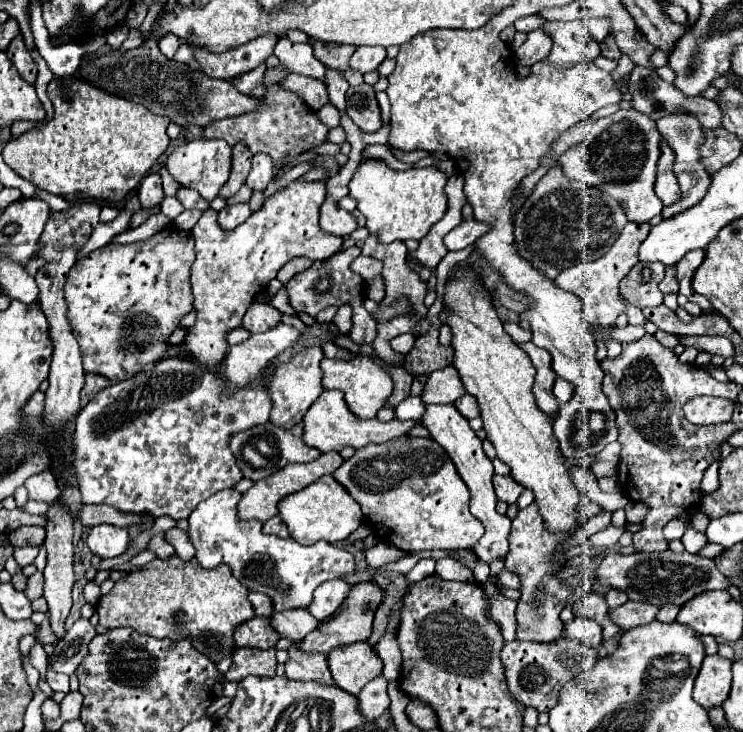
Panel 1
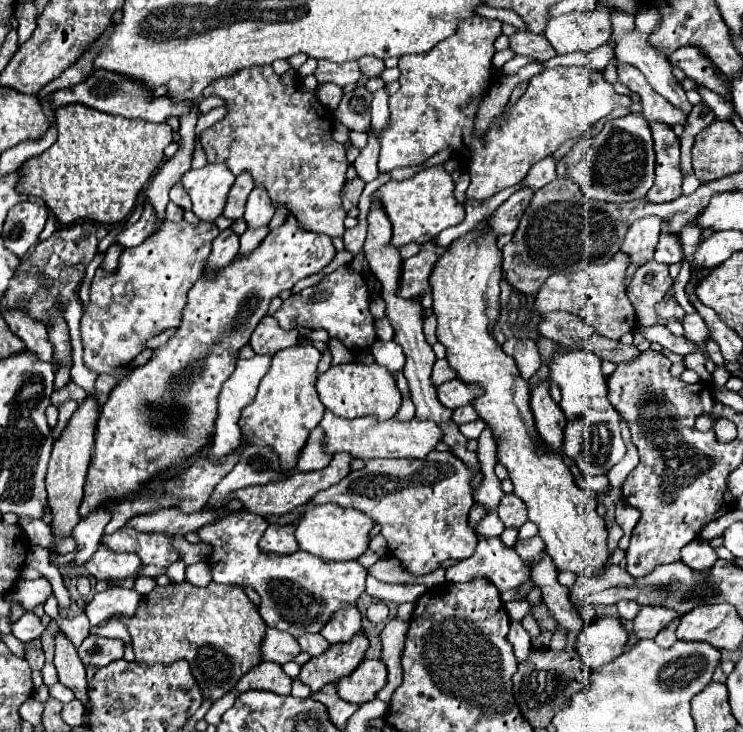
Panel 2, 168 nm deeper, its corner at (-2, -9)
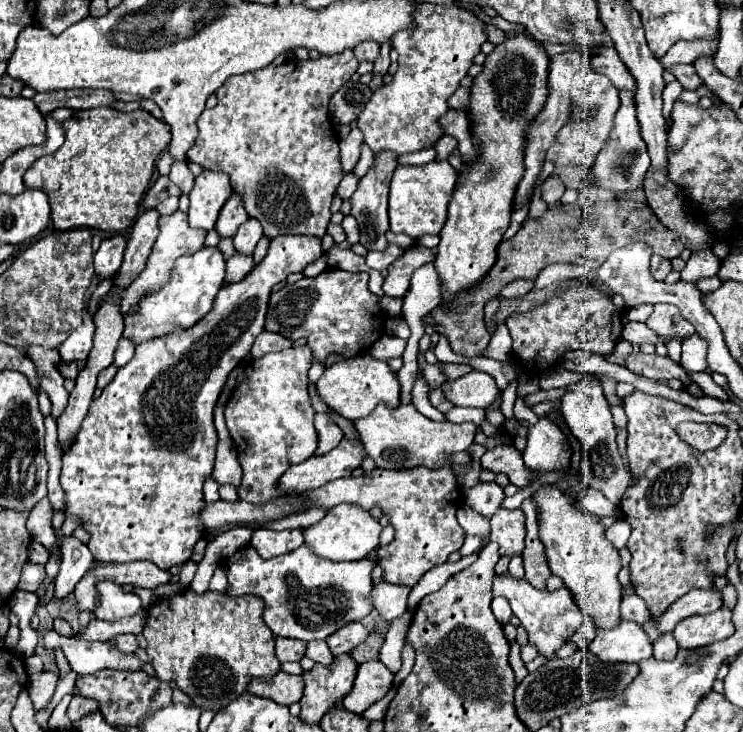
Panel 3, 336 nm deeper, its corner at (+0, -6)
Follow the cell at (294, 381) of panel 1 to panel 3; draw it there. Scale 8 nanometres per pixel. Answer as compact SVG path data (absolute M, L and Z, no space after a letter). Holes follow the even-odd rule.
M290 346L284 352L266 354L260 360L254 360L252 366L246 364L246 382L236 390L230 402L224 408L226 426L238 446L238 460L242 464L244 476L238 488L240 500L252 504L264 504L280 492L274 488L278 478L292 466L308 460L316 450L316 428L314 428L314 410L308 398L308 370L312 366L312 350L310 346Z

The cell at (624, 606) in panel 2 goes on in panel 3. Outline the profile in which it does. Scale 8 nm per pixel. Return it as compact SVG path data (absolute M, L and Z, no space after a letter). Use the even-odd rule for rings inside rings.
M628 594L628 596L622 598L620 614L622 614L622 618L632 620L636 624L644 624L644 622L648 622L652 618L652 614L646 608L646 602L640 600L636 594Z

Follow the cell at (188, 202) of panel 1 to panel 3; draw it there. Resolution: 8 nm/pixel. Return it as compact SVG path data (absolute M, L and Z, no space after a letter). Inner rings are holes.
M174 162L168 178L172 184L176 184L182 190L182 194L188 194L188 190L192 188L192 182L194 182L194 174L188 170L186 162Z

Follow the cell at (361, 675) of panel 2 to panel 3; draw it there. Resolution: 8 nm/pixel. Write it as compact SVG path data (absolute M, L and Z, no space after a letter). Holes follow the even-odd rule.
M364 662L358 666L358 674L350 694L342 700L342 706L354 714L362 714L374 702L384 698L390 690L394 674L380 662Z

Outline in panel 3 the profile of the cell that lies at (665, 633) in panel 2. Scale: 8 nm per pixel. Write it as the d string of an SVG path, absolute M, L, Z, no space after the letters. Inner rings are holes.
M664 632L658 640L652 642L652 648L654 648L654 658L656 660L672 660L676 656L678 642L674 640L674 636L670 632Z

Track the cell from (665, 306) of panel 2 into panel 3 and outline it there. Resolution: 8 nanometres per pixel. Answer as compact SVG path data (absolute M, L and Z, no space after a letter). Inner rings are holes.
M656 304L654 312L650 314L650 318L646 320L648 328L656 330L656 334L664 336L666 340L670 340L672 336L690 336L694 332L694 326L680 316L680 312L676 310L676 306L672 304Z

